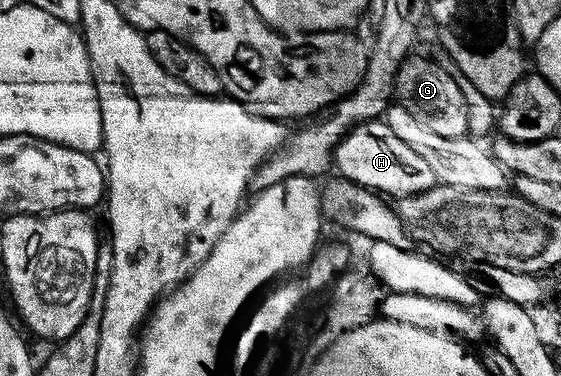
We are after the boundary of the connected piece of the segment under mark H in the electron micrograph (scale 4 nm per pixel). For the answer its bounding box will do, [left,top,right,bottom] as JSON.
[334,120,434,199]

